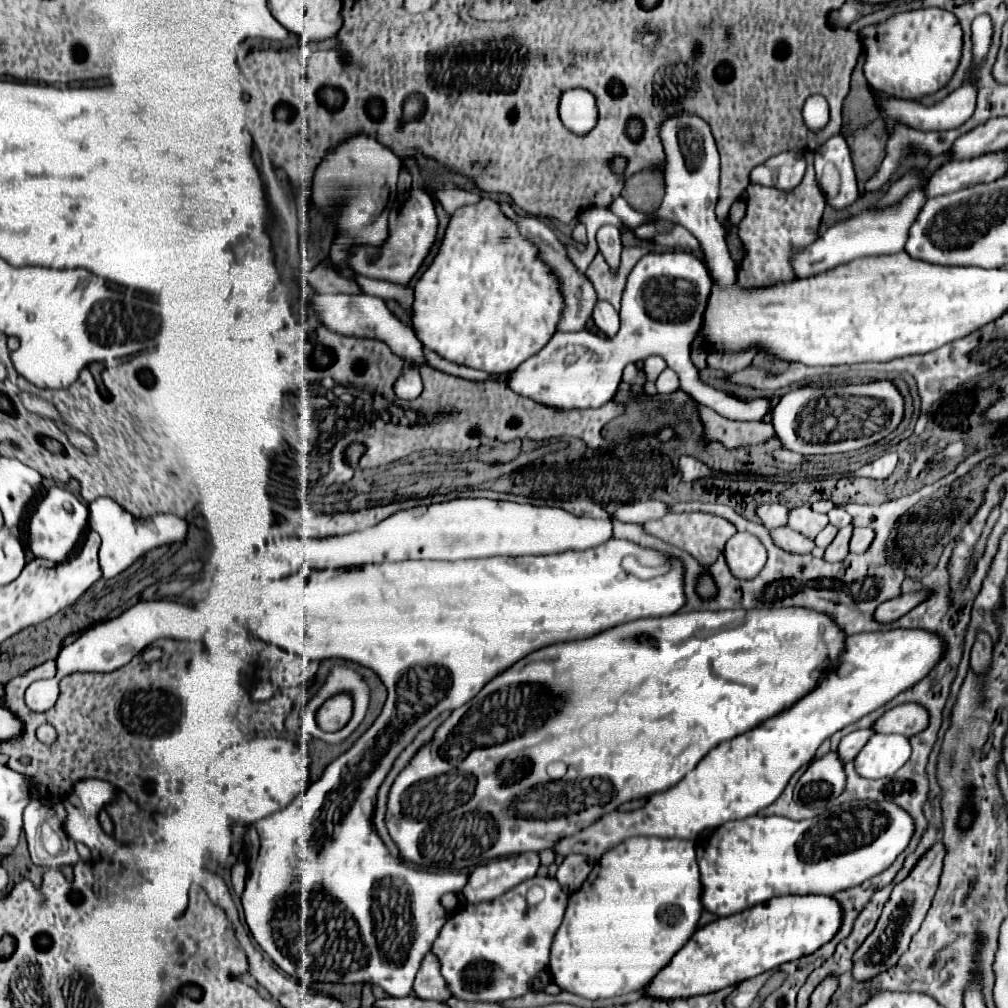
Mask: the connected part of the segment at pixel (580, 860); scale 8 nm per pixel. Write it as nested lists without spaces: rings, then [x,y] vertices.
[[[569,854],[565,856],[563,864],[557,870],[557,880],[569,894],[573,894],[579,890],[579,884],[583,884],[589,872],[591,872],[589,858],[581,854]]]

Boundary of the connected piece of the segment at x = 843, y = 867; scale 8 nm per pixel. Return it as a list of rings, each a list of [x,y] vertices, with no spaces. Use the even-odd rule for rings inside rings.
[[[855,800],[849,804],[833,806],[821,816],[809,820],[789,820],[783,816],[751,816],[747,820],[735,820],[721,824],[715,832],[701,840],[695,848],[697,864],[701,874],[701,904],[703,910],[715,916],[731,916],[743,912],[755,904],[767,902],[775,896],[785,894],[823,894],[833,896],[835,892],[863,884],[877,876],[907,848],[913,836],[913,820],[907,812],[901,812],[891,802]]]

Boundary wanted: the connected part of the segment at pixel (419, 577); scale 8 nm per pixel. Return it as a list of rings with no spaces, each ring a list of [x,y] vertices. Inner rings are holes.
[[[611,538],[601,546],[589,548],[589,550],[581,550],[581,552],[561,552],[561,554],[551,554],[551,556],[515,556],[515,558],[479,558],[479,560],[403,560],[403,562],[383,562],[383,564],[363,564],[363,566],[351,566],[351,568],[337,568],[337,570],[313,570],[313,568],[301,568],[293,574],[289,574],[287,578],[281,580],[271,580],[267,584],[261,584],[249,602],[249,612],[247,618],[243,622],[243,626],[247,628],[247,632],[253,638],[259,638],[267,644],[279,646],[285,652],[293,652],[297,656],[301,656],[307,662],[321,662],[327,658],[337,658],[337,660],[347,660],[347,662],[355,662],[359,666],[365,666],[369,670],[373,670],[381,682],[387,688],[387,702],[383,712],[379,714],[379,718],[373,722],[373,726],[345,752],[341,754],[341,758],[337,758],[335,762],[331,762],[327,766],[327,770],[323,772],[323,776],[313,782],[293,804],[289,804],[287,808],[255,822],[247,836],[247,864],[249,864],[249,876],[247,876],[247,886],[243,892],[243,910],[245,910],[245,920],[247,926],[255,938],[255,942],[263,948],[263,952],[289,976],[299,978],[301,984],[309,986],[315,982],[331,982],[331,984],[377,984],[381,986],[389,996],[409,996],[411,988],[413,988],[413,980],[415,974],[421,966],[421,960],[425,958],[425,954],[431,950],[435,938],[439,936],[441,928],[445,926],[445,922],[451,918],[451,912],[445,910],[441,906],[441,896],[447,892],[455,892],[461,894],[463,886],[467,884],[467,876],[463,872],[441,872],[441,874],[433,874],[433,872],[423,872],[423,870],[415,870],[411,866],[405,866],[399,858],[393,858],[385,844],[379,840],[375,828],[371,826],[371,816],[373,816],[373,808],[375,808],[375,794],[379,784],[385,780],[393,760],[397,758],[397,754],[415,738],[415,734],[425,728],[433,718],[437,718],[441,712],[445,710],[455,710],[459,706],[463,706],[467,700],[471,700],[493,676],[497,676],[499,672],[507,670],[511,664],[515,664],[517,660],[525,658],[527,654],[531,654],[533,650],[539,650],[543,646],[549,644],[557,644],[557,642],[569,642],[569,640],[581,640],[587,636],[595,636],[595,632],[603,632],[607,628],[613,628],[615,624],[623,624],[623,622],[631,622],[637,618],[651,618],[651,616],[669,616],[675,614],[683,604],[685,604],[685,596],[683,596],[683,566],[679,560],[673,562],[673,568],[661,576],[655,576],[651,580],[641,580],[635,578],[631,574],[627,574],[621,568],[621,558],[623,556],[635,556],[643,566],[661,566],[667,562],[667,556],[657,552],[657,550],[649,550],[649,548],[641,548],[629,540],[617,540]]]

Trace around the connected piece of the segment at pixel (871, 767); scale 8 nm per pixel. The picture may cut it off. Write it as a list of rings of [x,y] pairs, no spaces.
[[[875,734],[855,756],[855,770],[861,778],[893,776],[911,756],[911,746],[899,734]]]

